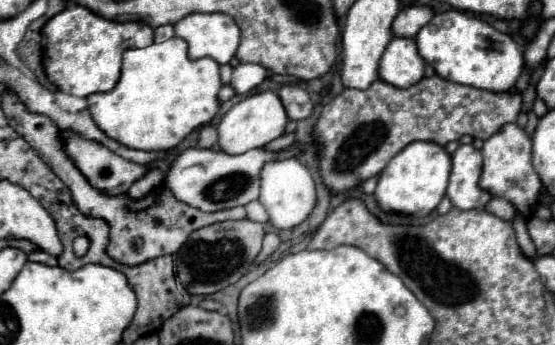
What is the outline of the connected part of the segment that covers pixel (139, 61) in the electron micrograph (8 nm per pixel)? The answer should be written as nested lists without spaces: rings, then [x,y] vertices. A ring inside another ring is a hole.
[[[173,36],[167,42],[151,44],[147,48],[133,48],[123,54],[121,78],[117,86],[109,92],[97,92],[87,96],[87,108],[93,122],[113,140],[127,148],[147,150],[147,152],[165,152],[175,148],[179,142],[185,140],[195,128],[209,124],[215,114],[219,112],[219,94],[221,80],[219,80],[219,64],[209,58],[189,60],[187,58],[187,42],[183,38]]]

